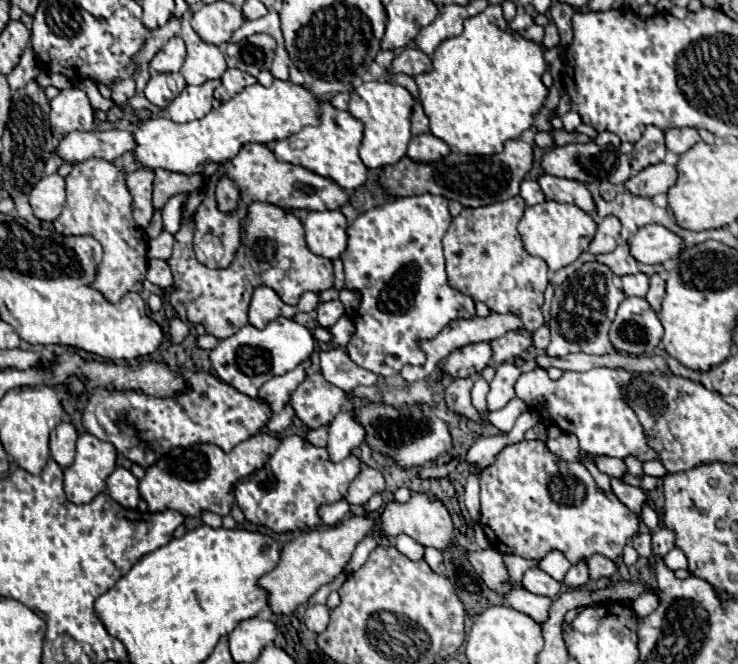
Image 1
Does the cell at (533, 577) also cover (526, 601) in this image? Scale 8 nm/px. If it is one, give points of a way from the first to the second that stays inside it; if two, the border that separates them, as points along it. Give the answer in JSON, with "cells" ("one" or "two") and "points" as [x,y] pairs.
{"cells":"two","points":[[521,584],[526,590],[532,592],[532,594],[537,594],[538,596],[547,596],[548,598],[552,599]]}

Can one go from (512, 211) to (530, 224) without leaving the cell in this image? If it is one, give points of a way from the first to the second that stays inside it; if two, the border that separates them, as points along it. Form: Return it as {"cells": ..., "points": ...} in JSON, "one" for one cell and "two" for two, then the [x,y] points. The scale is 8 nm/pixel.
{"cells":"two","points":[[527,206],[517,227],[522,237],[524,250],[532,256],[542,258],[548,264],[550,274]]}

